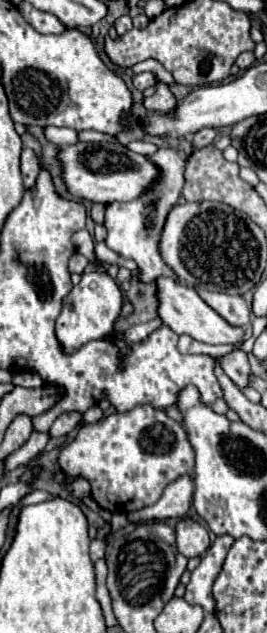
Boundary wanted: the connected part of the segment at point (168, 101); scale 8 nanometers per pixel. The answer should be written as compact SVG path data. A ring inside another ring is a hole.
M156 83L156 95L154 97L144 97L142 105L146 109L154 109L154 111L170 111L178 101L174 99L174 95L170 93L168 85L164 83Z

